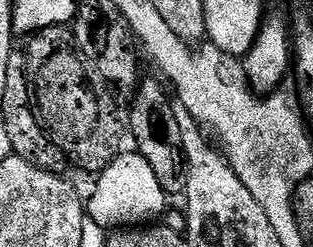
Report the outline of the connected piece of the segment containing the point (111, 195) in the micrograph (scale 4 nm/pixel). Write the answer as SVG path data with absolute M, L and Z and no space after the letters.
M128 150L118 156L103 172L98 173L95 193L86 201L86 215L90 223L104 230L128 230L155 222L168 211L169 197L163 191L153 166L145 162L138 151Z

